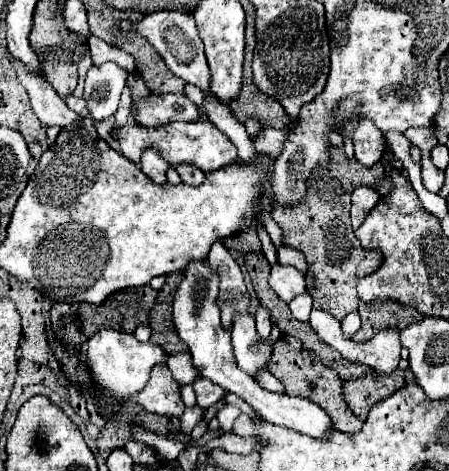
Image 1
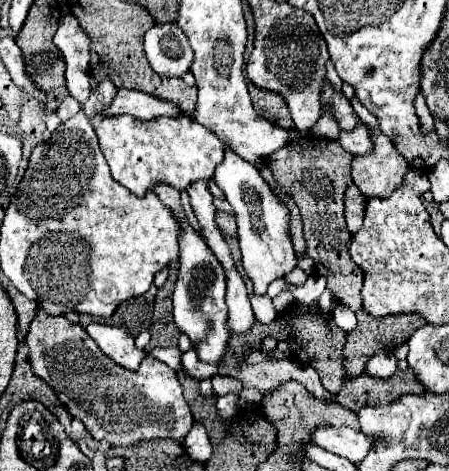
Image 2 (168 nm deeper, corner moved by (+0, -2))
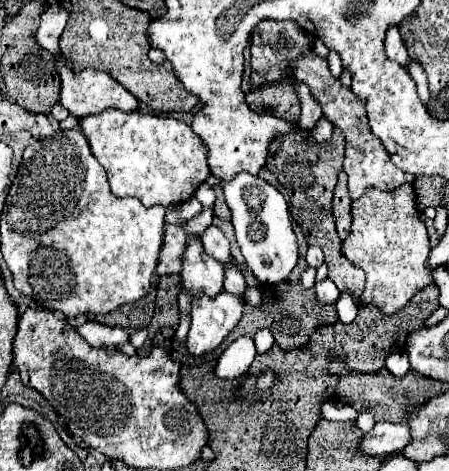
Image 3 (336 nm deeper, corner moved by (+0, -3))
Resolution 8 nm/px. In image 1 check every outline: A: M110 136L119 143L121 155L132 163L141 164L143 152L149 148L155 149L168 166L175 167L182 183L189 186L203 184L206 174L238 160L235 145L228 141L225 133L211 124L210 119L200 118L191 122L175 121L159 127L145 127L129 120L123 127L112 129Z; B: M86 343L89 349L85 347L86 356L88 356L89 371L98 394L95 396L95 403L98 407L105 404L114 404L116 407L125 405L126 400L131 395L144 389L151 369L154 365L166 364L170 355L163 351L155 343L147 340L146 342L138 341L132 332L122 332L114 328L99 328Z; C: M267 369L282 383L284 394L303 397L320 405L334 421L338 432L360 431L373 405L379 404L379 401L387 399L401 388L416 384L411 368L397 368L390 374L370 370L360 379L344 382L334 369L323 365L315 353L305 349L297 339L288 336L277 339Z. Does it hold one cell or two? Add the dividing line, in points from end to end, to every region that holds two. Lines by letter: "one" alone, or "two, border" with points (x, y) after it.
A: two, border (175, 167), (179, 163), (187, 163), (206, 173)
B: one
C: two, border (343, 381), (341, 391), (344, 402), (356, 416), (363, 420)

